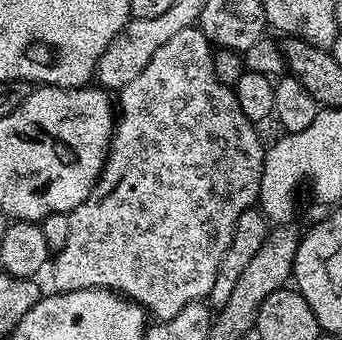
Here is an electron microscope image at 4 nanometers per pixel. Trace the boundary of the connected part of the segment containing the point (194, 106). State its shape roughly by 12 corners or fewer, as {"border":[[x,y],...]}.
{"border":[[197,25],[116,98],[55,291],[210,297],[255,123]]}

